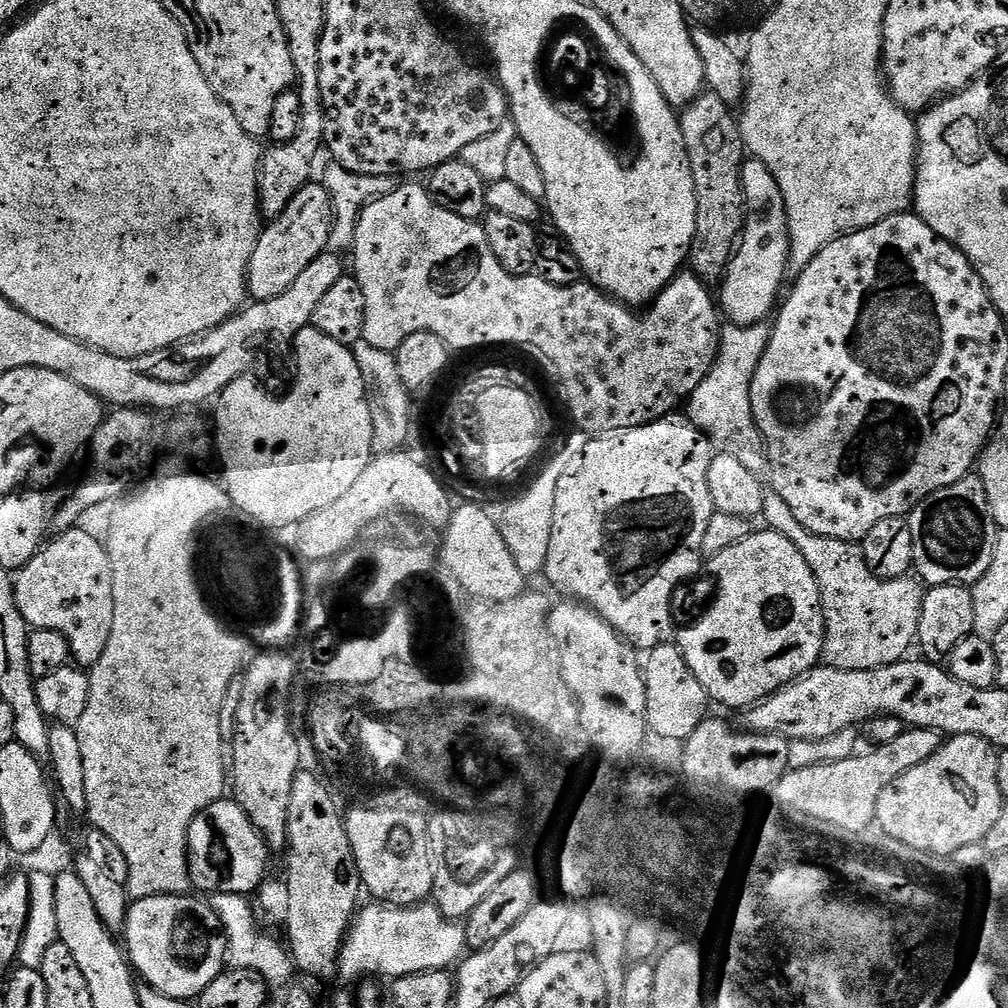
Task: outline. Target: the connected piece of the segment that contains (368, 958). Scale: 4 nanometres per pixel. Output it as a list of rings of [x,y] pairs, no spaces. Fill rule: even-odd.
[[[372,902],[369,908],[361,907],[357,911],[349,933],[344,937],[344,944],[340,947],[338,976],[346,983],[355,985],[361,978],[399,978],[419,972],[442,972],[451,969],[465,952],[465,925],[448,920],[434,903],[389,906],[383,902]]]

